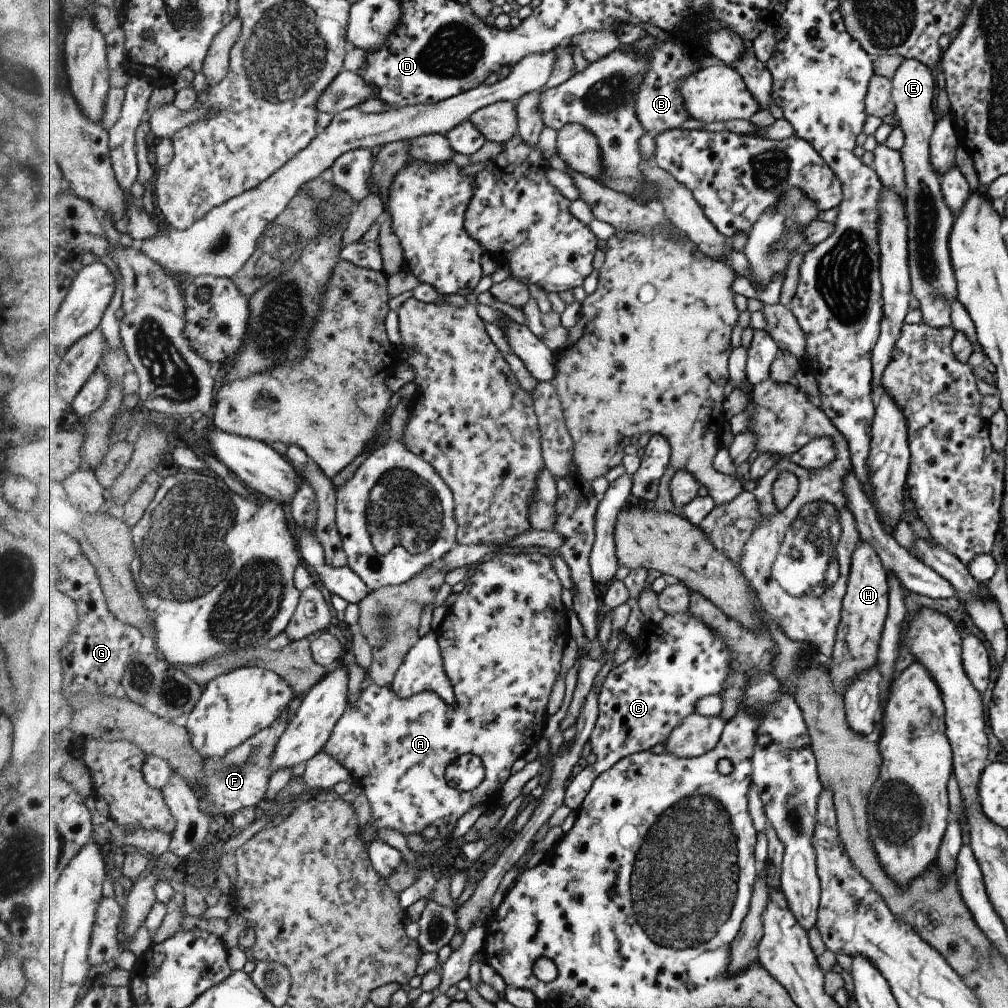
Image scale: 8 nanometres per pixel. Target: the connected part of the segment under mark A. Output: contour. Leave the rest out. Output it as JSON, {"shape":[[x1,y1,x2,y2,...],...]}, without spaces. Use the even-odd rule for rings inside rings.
{"shape":[[506,550,494,554,492,557,475,566,475,573,466,580,466,588,458,594,457,601,448,610,447,616,435,630,441,642,443,654,445,656,445,667,450,675,452,684,457,694,457,703,450,705,441,694,436,691,426,691,411,699,403,699,392,687,380,687,375,682,371,684,363,694,363,697,349,707,347,713,340,719,331,741,327,744,327,751,332,753,346,768,349,768,356,776,357,781,366,788,366,794,373,804,373,815,375,825,380,828,391,828,404,835,421,834,428,826,436,826,439,834,452,838,452,832,456,830,456,824,464,814,468,814,472,808,478,804,487,803,490,808,498,805,502,801,503,786,511,780,512,768,514,764,526,756,534,745,537,745,548,728,548,718,551,713,549,706,552,693,555,692,556,683,562,675,564,663,563,658,567,652,570,639,574,636,571,623,575,619,574,614,562,600,564,588,560,585,560,576,554,568,554,560,542,552,520,552,519,550],[473,754,482,758,487,768,485,781,480,787,471,791,461,791,453,787,446,778,448,767,461,756]]}

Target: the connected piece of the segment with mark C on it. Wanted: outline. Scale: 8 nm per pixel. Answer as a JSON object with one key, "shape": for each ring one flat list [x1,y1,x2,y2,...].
{"shape":[[691,612,667,615,661,623,648,621,642,636,634,641,634,654,624,664,611,670,600,693,600,718,589,742,597,761,592,766,585,766,578,776,572,778,567,788,565,804,576,812,580,810,602,773,614,768,618,762,630,755,650,751,658,744,665,744,676,728,698,710,702,698,708,695,723,696,727,692,727,682,730,681,731,674,735,673,735,658,731,648,719,633]]}

